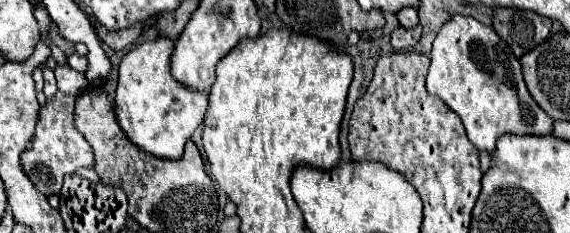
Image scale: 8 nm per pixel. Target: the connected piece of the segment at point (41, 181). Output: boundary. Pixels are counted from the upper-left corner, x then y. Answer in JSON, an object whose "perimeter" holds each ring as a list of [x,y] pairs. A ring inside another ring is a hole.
{"perimeter":[[[57,92],[51,100],[47,100],[47,104],[39,110],[41,116],[39,116],[39,122],[35,128],[35,136],[33,136],[29,148],[25,148],[25,152],[21,154],[21,164],[23,164],[25,174],[31,178],[35,188],[43,194],[59,194],[61,180],[65,174],[69,174],[69,172],[73,174],[77,168],[95,166],[91,146],[87,144],[83,134],[79,134],[79,130],[75,128],[75,122],[73,122],[75,100],[77,100],[75,96],[63,94],[63,92]]]}

